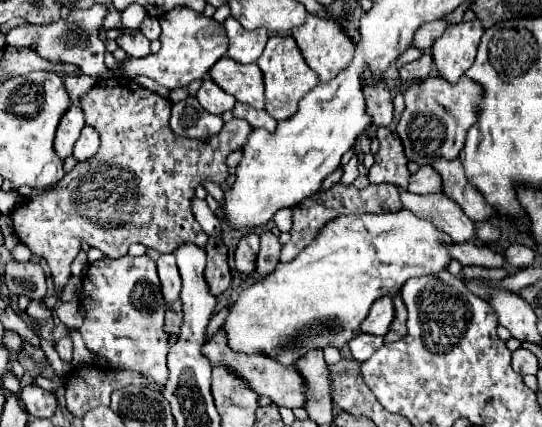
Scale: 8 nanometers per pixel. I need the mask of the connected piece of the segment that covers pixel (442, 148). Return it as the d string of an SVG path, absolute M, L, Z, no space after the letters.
M432 76L408 86L404 92L406 110L398 120L398 136L404 144L408 160L426 166L432 164L436 158L458 158L460 150L464 148L466 132L478 118L480 100L482 86L468 76L462 76L458 84L450 84L440 76Z

